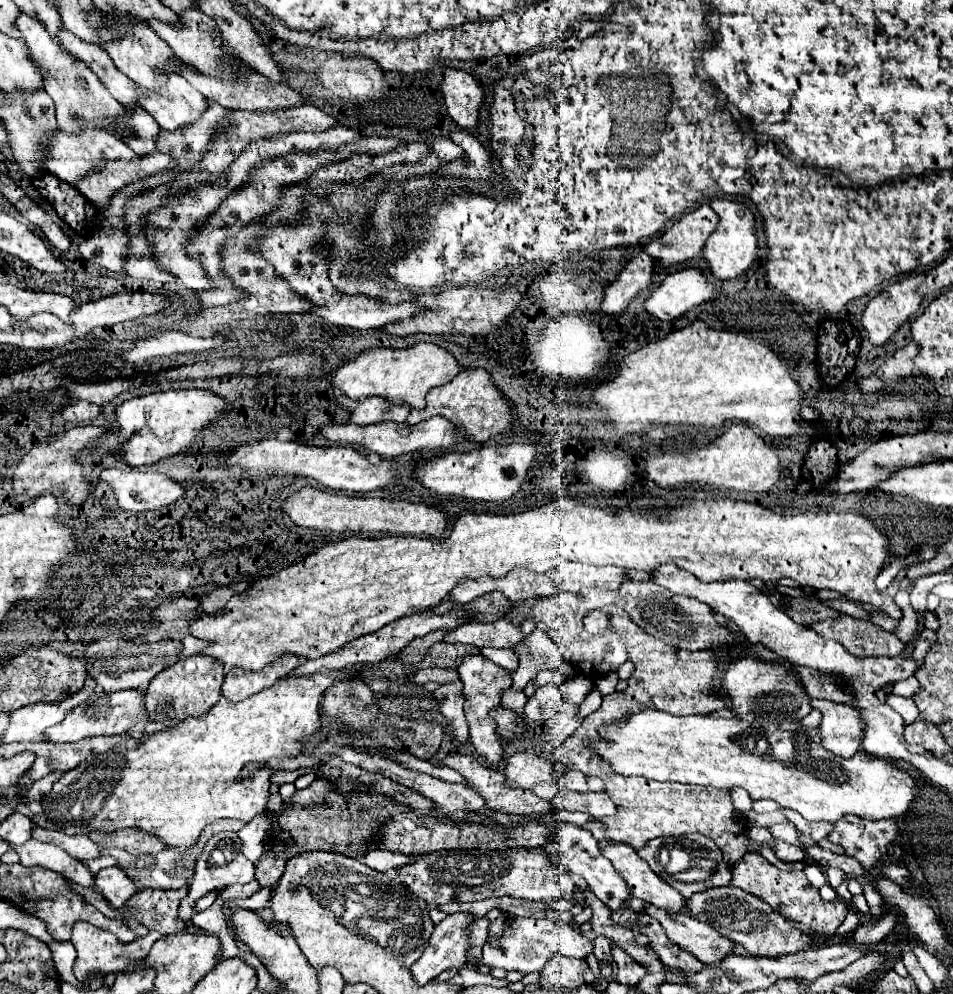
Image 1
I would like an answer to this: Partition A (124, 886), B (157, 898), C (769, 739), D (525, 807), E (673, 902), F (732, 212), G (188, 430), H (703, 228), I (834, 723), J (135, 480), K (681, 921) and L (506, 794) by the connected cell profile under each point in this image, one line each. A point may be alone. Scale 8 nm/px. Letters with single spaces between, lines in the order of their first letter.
A
B
C
D L
E
F
G
H
I
J
K

